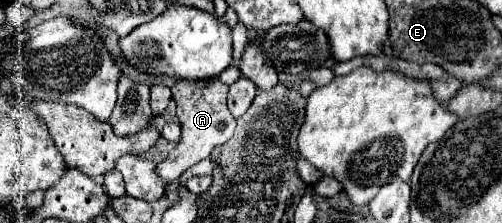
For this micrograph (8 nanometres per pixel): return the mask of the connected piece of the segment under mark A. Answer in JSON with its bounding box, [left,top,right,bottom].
[159,77,235,183]

